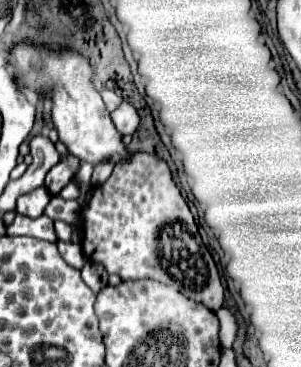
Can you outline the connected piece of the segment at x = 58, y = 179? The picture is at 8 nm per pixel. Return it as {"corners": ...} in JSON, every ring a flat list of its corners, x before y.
{"corners":[[68,155,54,169,50,169,50,173,46,175,46,183,44,183,48,193,52,197,56,197,64,189,64,185,70,183,70,177,74,175,74,169,78,169,78,167,80,167,80,161,72,155]]}

